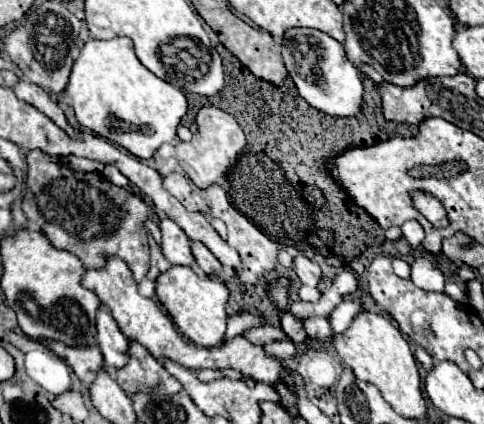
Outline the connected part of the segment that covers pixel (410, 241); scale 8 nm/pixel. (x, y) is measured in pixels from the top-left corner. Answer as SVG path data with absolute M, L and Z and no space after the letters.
M416 220L405 222L402 226L402 236L412 251L415 251L425 237L422 226Z

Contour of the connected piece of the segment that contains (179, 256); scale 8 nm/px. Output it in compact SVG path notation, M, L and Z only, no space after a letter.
M168 217L160 219L160 231L162 231L162 253L164 257L174 265L192 265L194 257L190 253L190 239L186 233Z

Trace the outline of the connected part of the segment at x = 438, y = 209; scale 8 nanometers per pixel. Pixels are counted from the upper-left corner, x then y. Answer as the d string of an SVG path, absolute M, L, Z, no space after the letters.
M414 193L414 205L418 207L418 211L434 225L434 227L446 227L446 211L442 207L442 203L438 199L434 199L432 195L424 195L424 193Z

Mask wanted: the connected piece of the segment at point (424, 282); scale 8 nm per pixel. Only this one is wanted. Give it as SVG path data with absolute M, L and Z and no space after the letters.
M412 263L412 281L426 291L444 291L444 273L434 263Z

